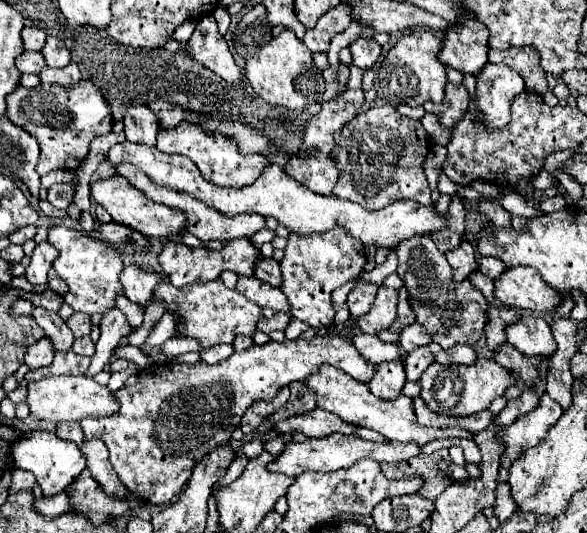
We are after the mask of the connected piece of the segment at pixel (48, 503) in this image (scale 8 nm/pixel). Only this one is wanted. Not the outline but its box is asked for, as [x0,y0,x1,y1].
[34,492,74,516]

